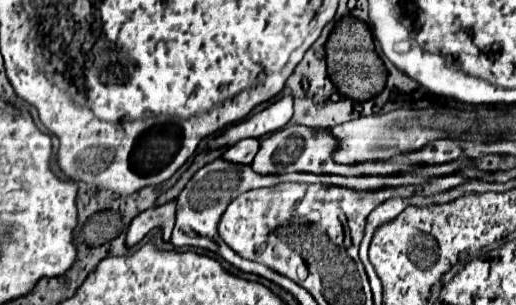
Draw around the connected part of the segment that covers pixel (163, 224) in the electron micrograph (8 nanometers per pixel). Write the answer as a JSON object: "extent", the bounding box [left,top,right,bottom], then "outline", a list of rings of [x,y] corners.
{"extent":[127,202,175,248],"outline":[[[167,202],[167,204],[159,206],[159,208],[141,212],[141,214],[131,222],[131,226],[129,226],[129,230],[127,230],[127,248],[139,244],[139,242],[141,242],[151,230],[155,230],[155,228],[161,230],[161,236],[163,236],[163,240],[167,242],[173,224],[175,224],[175,202]]]}

